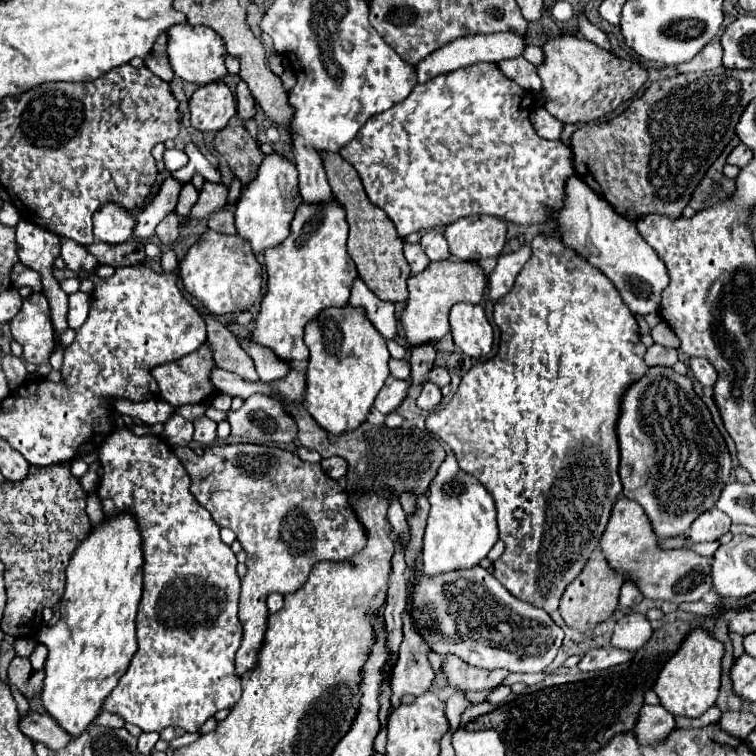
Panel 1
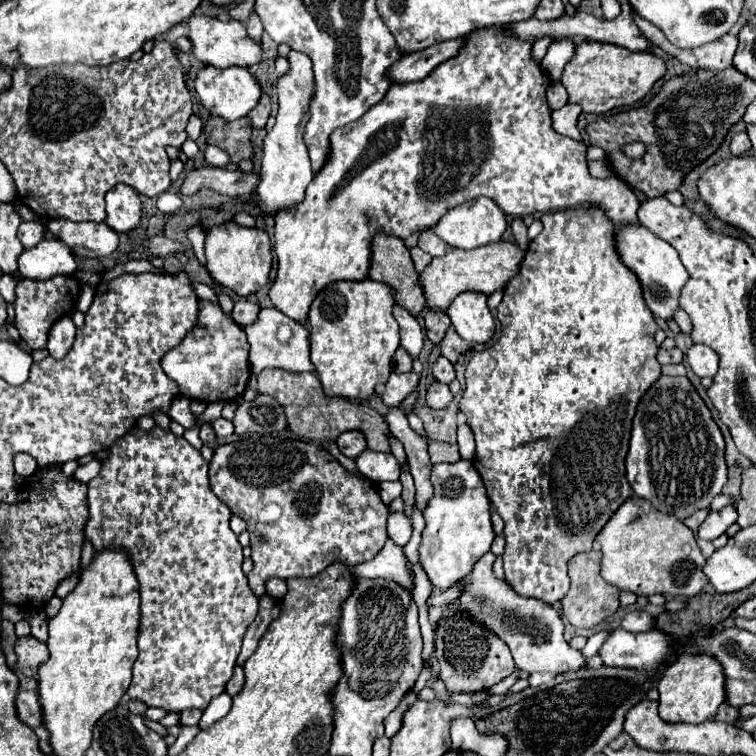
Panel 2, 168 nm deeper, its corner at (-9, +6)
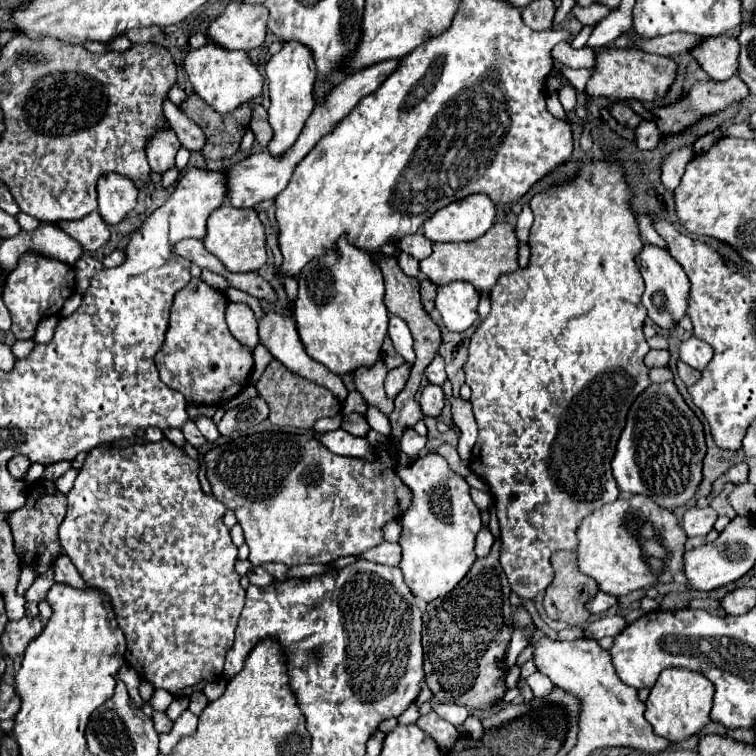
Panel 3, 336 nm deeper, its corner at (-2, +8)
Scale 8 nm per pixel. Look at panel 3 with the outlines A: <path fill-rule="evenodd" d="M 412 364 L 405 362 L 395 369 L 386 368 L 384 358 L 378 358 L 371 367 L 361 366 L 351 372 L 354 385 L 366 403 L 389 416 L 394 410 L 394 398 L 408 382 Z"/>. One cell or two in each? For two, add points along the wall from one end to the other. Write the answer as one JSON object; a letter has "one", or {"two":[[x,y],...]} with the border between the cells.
{"A":{"two":[[389,370],[382,385],[385,393],[392,399]]}}

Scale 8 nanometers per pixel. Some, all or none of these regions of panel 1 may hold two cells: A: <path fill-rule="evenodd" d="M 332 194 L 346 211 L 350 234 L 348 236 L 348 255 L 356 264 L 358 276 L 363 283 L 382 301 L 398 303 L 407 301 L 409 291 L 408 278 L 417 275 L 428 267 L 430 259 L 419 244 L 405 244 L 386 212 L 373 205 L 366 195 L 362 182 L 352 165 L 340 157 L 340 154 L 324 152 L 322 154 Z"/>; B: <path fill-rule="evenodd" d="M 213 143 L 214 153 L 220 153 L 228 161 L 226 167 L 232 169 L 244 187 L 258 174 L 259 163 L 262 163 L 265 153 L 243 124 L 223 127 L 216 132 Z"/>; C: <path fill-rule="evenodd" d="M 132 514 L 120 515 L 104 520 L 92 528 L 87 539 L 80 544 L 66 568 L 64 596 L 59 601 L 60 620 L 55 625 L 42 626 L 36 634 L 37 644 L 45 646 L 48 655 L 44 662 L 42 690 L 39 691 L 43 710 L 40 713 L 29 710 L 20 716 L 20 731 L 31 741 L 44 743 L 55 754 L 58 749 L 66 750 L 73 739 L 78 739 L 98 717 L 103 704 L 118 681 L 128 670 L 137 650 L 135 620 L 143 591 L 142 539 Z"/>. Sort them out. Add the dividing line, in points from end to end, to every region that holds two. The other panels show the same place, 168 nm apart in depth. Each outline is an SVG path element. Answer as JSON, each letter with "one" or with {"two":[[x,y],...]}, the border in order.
{"A":{"two":[[404,243],[402,252],[409,264],[411,274]]},"B":"one","C":{"two":[[41,710],[57,724],[73,738]]}}

